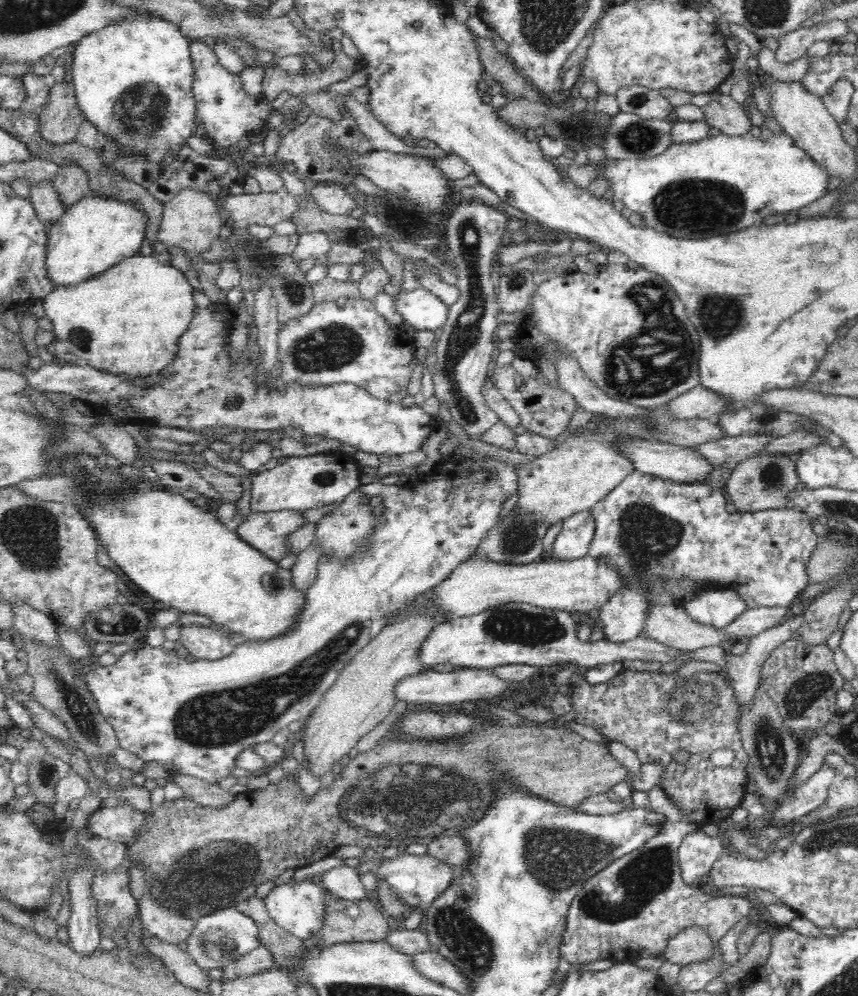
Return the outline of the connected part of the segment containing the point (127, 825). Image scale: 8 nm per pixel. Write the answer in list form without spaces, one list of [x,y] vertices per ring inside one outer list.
[[[128,805],[104,806],[89,816],[86,827],[94,835],[126,844],[134,840],[146,820],[146,814]]]

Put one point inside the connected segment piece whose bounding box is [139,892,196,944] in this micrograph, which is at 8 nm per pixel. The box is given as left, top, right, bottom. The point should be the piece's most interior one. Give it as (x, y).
(170, 926)

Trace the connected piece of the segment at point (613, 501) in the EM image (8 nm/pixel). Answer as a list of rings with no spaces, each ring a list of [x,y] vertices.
[[[634,470],[612,492],[590,509],[596,519],[596,533],[589,555],[598,557],[621,569],[629,580],[620,594],[612,596],[602,607],[603,639],[621,643],[639,636],[647,608],[655,604],[672,603],[671,596],[661,586],[664,577],[690,577],[695,581],[716,581],[718,588],[738,591],[748,608],[782,607],[790,609],[799,601],[801,592],[810,584],[808,565],[820,538],[814,532],[812,518],[804,511],[782,507],[758,509],[752,512],[727,512],[728,498],[724,488],[710,484],[678,483]]]

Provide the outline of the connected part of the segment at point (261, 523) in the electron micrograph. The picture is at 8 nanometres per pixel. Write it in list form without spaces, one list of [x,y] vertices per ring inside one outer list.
[[[297,510],[251,512],[236,532],[241,540],[279,561],[293,552],[293,535],[308,523],[302,511]]]

